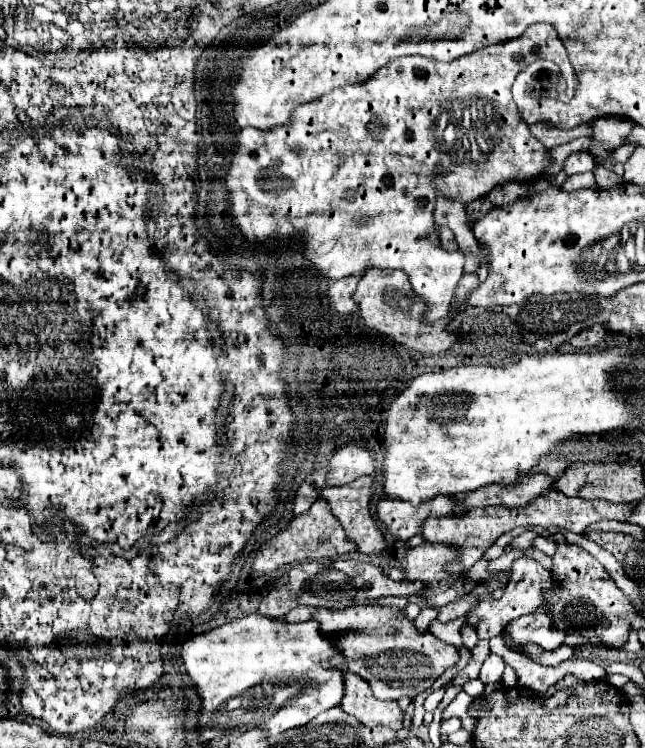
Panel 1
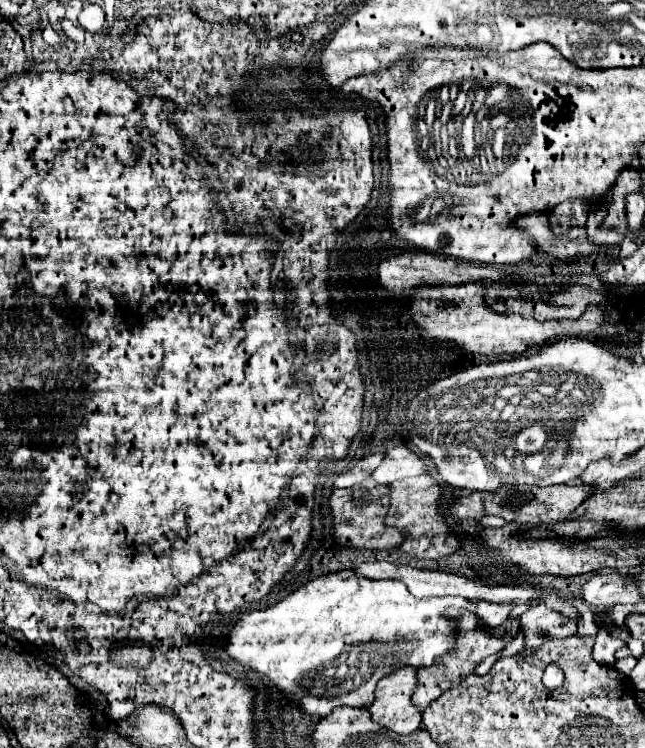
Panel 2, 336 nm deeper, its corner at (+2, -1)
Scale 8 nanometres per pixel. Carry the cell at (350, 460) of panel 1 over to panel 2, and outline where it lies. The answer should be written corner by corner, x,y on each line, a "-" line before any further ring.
397,446
385,452
385,460
373,472
373,480
377,484
391,484
395,480
409,478
409,476
421,476
421,474
425,474
425,464
421,456
417,456
407,446

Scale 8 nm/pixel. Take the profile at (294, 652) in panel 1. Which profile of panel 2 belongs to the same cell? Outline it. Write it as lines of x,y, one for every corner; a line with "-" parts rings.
345,568
341,572
319,576
307,582
275,606
243,616
229,636
227,652
239,664
265,674
285,694
297,694
299,690
305,690
305,696
301,702
297,702
297,706
305,714
319,714
323,718
339,706
371,706
377,682
383,676
395,672
399,666
431,666
435,658
453,652
457,648
455,642
459,630
453,620
443,616
443,612
449,608
475,612
477,602
463,596
417,600
415,596
409,596
407,586
399,580
369,580
357,576
353,568

